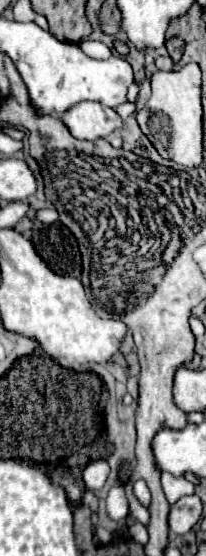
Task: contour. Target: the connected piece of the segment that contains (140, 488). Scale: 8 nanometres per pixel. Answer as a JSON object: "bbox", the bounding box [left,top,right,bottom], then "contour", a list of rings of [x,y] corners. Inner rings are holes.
{"bbox":[133,480,151,506],"contour":[[[137,480],[137,482],[133,484],[133,490],[135,490],[135,496],[139,498],[139,502],[141,502],[143,506],[149,506],[149,498],[151,498],[151,494],[149,494],[147,484],[145,484],[143,480]]]}

